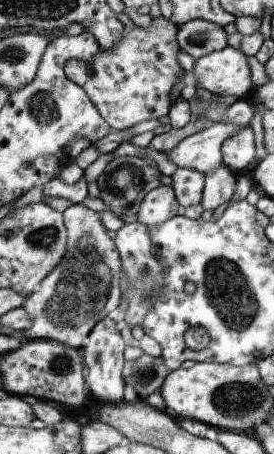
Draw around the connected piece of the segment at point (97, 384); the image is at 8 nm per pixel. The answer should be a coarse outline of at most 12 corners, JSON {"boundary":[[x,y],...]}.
{"boundary":[[113,314],[82,346],[89,393],[124,401],[126,344]]}

